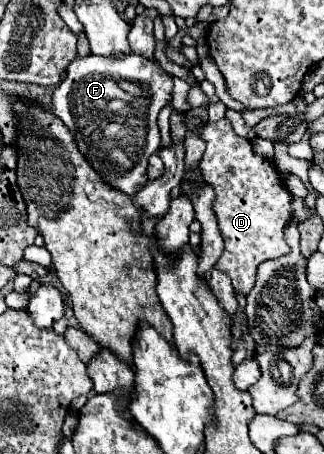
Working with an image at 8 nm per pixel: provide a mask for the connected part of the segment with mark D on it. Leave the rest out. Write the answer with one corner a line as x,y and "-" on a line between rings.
226,119
206,123
202,127
202,137
206,141
206,151
200,167
206,183
216,191
214,211
226,245
216,267
230,275
234,291
248,295
256,279
256,267
266,259
290,251
284,241
284,227
292,217
290,193
284,189
272,161
258,157
252,151
250,141
238,137

